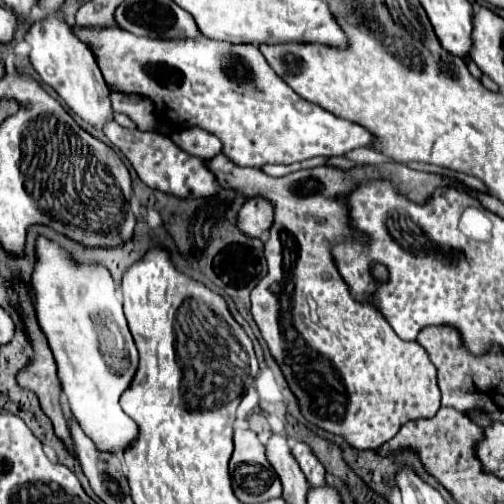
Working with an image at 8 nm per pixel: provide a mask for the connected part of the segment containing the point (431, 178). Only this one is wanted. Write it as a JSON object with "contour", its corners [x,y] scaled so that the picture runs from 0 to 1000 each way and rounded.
{"contour":[[[429,308],[409,323],[417,323],[417,335],[425,339],[433,363],[444,375],[472,379],[488,395],[520,391],[536,399],[544,411],[536,474],[524,482],[532,542],[508,562],[508,569],[496,581],[496,621],[536,692],[536,704],[556,724],[579,780],[587,784],[603,831],[627,843],[631,851],[679,867],[698,891],[730,895],[750,891],[758,879],[774,875],[802,839],[861,827],[873,812],[873,776],[865,764],[865,732],[853,720],[845,696],[837,696],[837,688],[829,688],[825,677],[790,673],[778,649],[762,633],[754,633],[754,621],[738,605],[706,601],[694,589],[694,573],[667,538],[655,490],[663,478],[714,470],[687,450],[683,411],[687,379],[694,383],[710,367],[710,359],[770,355],[821,403],[841,403],[865,371],[905,367],[909,359],[857,343],[817,339],[794,323],[698,339],[623,331],[575,343],[567,351],[536,351],[516,335],[476,331],[460,323],[448,308]]]}

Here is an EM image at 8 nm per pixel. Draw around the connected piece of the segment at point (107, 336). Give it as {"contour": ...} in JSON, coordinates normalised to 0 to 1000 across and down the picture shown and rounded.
{"contour":[[[75,474],[71,502],[75,518],[63,542],[63,565],[71,577],[71,633],[107,700],[123,776],[135,792],[143,827],[155,835],[163,855],[179,863],[194,895],[238,903],[254,895],[274,867],[274,843],[238,808],[238,784],[258,768],[274,732],[274,696],[258,665],[230,565],[206,530],[151,526],[111,482],[95,474]]]}

